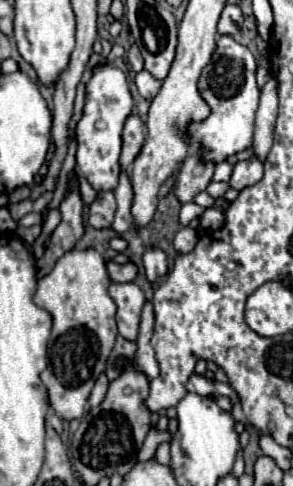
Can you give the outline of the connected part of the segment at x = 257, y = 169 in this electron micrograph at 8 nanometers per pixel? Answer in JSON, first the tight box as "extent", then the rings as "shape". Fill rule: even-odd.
{"extent":[230,156,262,192],"shape":[[[252,156],[248,160],[236,162],[230,176],[230,186],[240,192],[248,186],[254,186],[260,178],[262,178],[262,162],[258,160],[258,156]]]}

